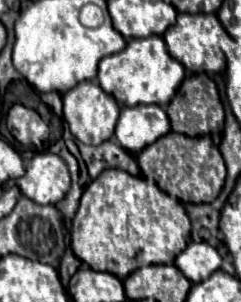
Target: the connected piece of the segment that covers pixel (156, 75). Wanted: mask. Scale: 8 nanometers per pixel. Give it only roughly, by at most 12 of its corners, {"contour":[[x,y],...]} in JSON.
{"contour":[[162,36],[132,38],[98,66],[122,104],[166,106],[186,68]]}

